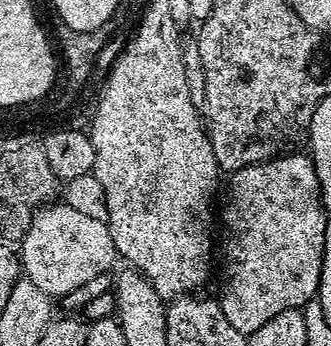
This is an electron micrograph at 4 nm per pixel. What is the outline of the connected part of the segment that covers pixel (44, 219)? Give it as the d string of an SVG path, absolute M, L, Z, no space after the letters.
M53 202L33 216L24 237L18 241L18 255L23 275L49 298L61 298L90 278L107 273L118 260L107 223L70 210L63 202Z

